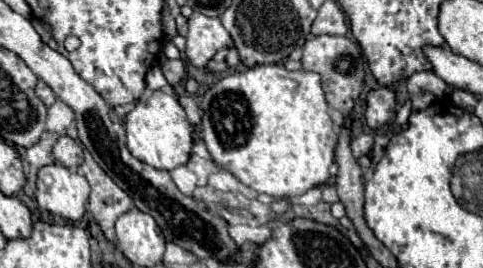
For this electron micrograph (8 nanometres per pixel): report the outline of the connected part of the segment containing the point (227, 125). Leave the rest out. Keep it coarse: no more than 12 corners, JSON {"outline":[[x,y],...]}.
{"outline":[[283,63],[203,95],[213,161],[257,193],[323,185],[321,77]]}

